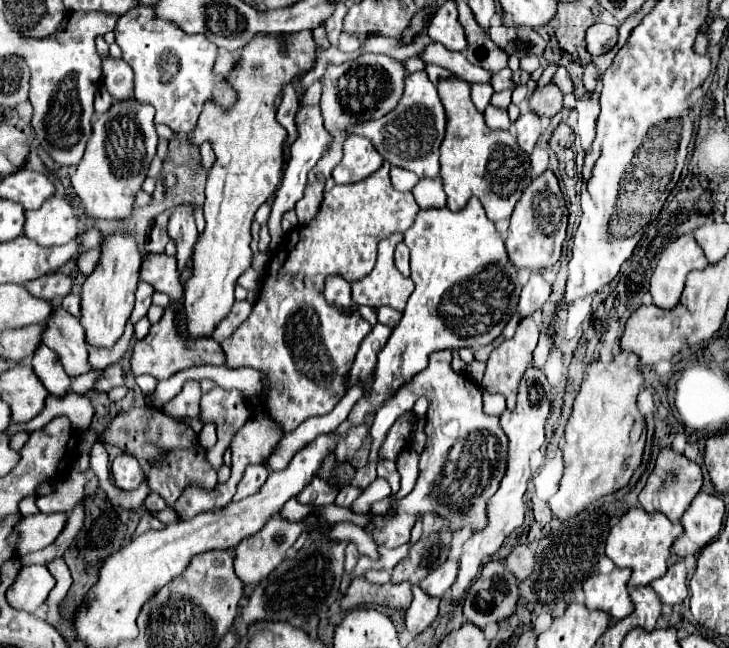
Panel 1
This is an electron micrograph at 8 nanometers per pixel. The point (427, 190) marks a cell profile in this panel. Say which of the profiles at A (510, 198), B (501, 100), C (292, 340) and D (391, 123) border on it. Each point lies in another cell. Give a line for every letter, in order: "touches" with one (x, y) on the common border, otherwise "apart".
A: touches (443, 190)
B: apart
C: touches (415, 199)
D: touches (428, 177)

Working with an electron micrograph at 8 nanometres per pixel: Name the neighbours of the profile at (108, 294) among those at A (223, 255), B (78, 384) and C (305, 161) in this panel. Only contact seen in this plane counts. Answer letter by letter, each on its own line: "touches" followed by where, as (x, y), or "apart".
A: apart
B: apart
C: apart

